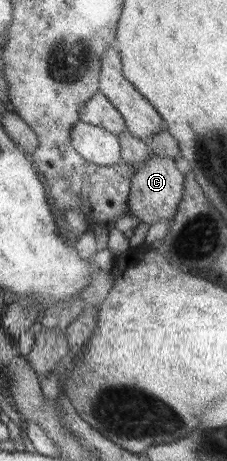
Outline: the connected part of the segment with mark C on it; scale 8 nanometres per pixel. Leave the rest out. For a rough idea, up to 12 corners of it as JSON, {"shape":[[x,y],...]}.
{"shape":[[152,156],[130,176],[128,212],[151,225],[171,220],[184,175]]}

